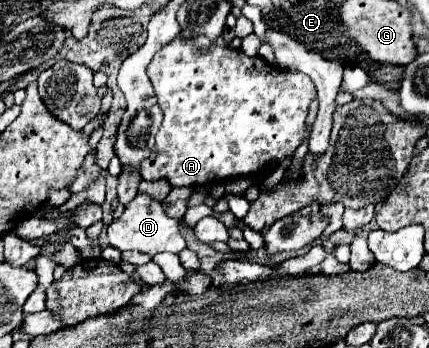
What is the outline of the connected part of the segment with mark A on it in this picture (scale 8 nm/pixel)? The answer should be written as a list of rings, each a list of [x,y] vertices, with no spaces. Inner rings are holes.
[[[178,35],[154,55],[148,65],[148,77],[164,113],[164,121],[156,135],[152,155],[142,163],[140,175],[146,181],[166,179],[172,187],[192,189],[214,187],[220,179],[232,181],[234,177],[256,175],[290,159],[296,147],[310,135],[306,115],[310,101],[316,95],[312,81],[304,73],[282,71],[258,55],[248,57],[242,51],[220,45],[210,45],[204,53],[200,51],[200,39],[186,41]]]

